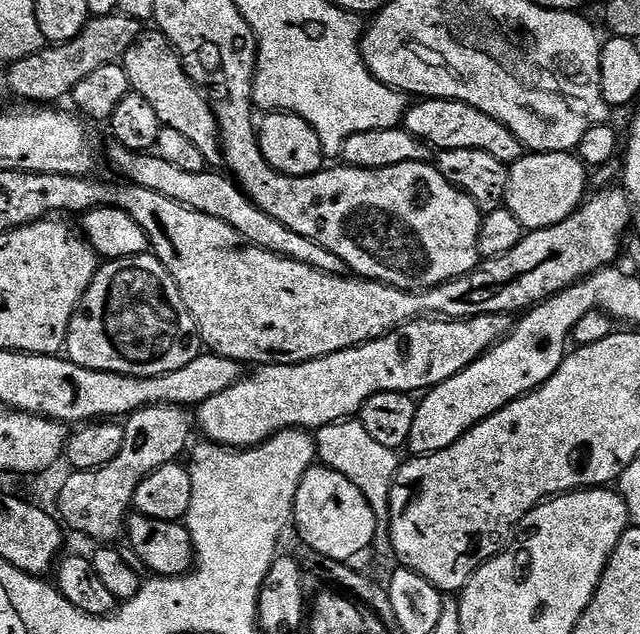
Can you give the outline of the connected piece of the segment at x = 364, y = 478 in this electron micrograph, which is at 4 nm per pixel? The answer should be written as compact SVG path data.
M346 419L325 425L316 430L315 440L317 443L317 461L328 469L339 471L339 475L345 475L363 491L367 503L377 515L388 514L389 496L393 480L397 478L399 468L398 454L394 450L382 447L375 443L371 435L367 435L367 427L359 419Z

